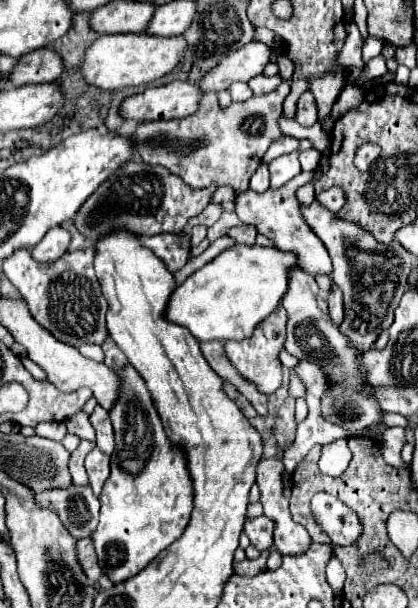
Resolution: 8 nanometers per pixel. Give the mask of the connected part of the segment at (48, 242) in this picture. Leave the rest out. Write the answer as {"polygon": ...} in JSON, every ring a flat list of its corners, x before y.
{"polygon":[[55,227,53,231,45,233,45,239,41,239,41,243,31,251,31,255,39,263,53,263,67,251,69,243,71,243,69,231,63,227]]}

